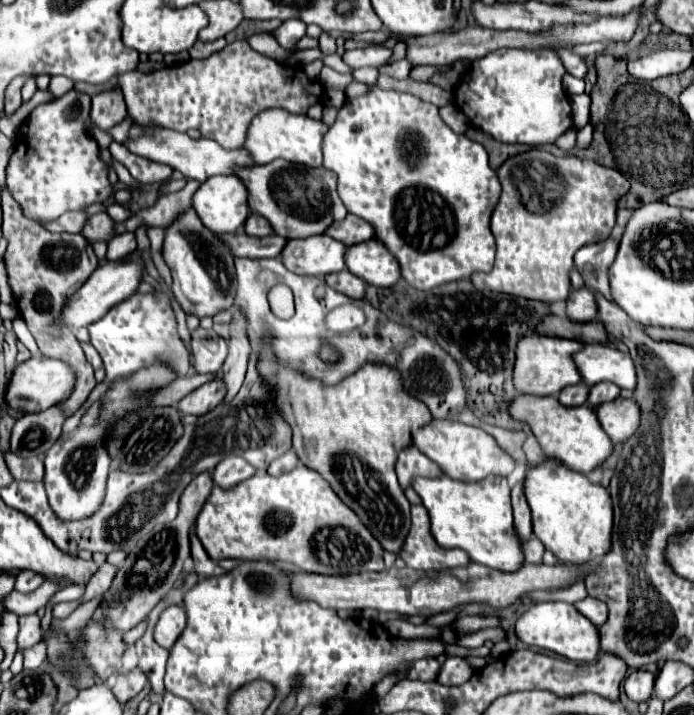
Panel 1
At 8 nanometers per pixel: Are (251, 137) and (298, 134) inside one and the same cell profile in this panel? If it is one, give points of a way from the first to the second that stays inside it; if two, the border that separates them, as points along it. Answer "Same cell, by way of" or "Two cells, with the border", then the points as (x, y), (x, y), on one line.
Same cell, by way of (286, 128)

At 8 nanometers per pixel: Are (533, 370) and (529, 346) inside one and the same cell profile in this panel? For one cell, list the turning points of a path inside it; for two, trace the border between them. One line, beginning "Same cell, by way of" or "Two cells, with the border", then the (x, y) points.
Same cell, by way of (525, 358)

